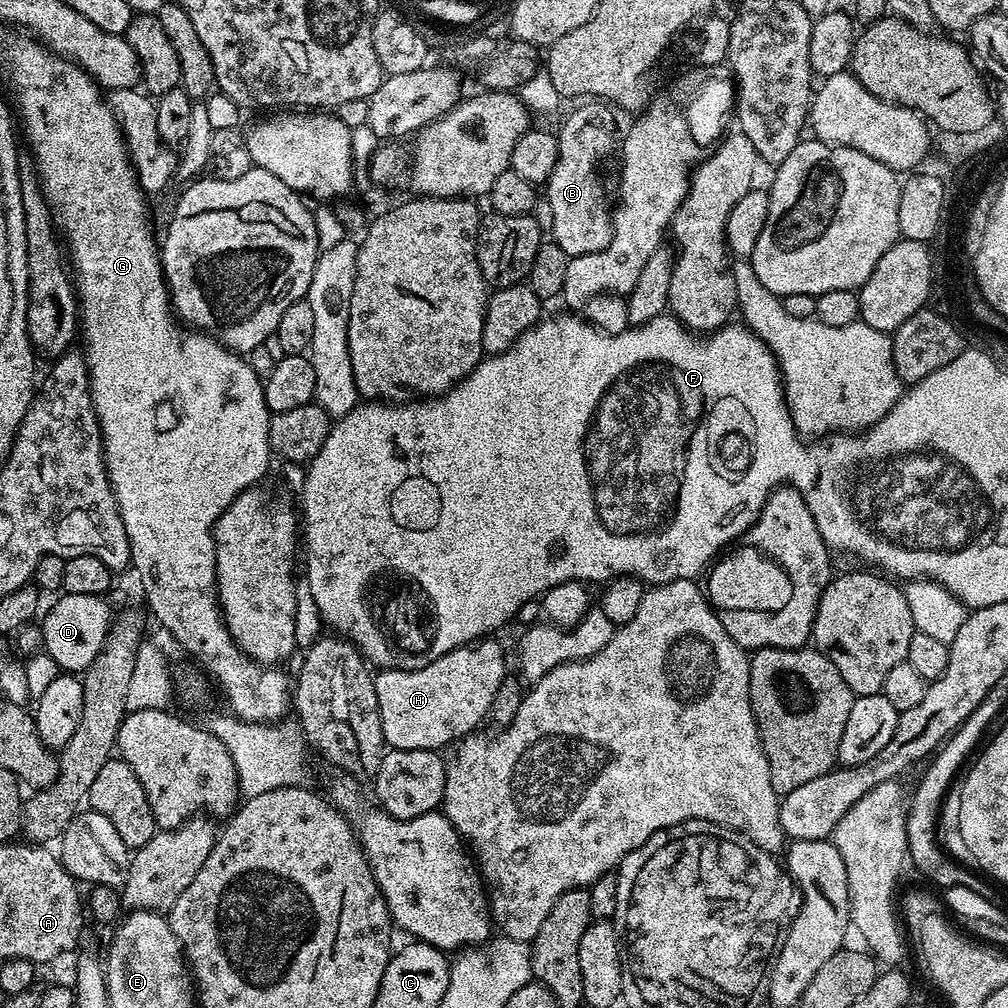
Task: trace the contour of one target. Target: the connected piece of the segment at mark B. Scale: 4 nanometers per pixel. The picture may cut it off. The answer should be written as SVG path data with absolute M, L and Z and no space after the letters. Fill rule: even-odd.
M592 103L596 104L578 105L558 127L558 162L554 162L554 170L546 185L548 212L552 215L550 236L570 258L598 254L598 250L606 250L606 246L610 246L612 237L612 212L610 204L608 208L608 196L604 193L599 172L600 163L618 144L616 120L607 103Z

